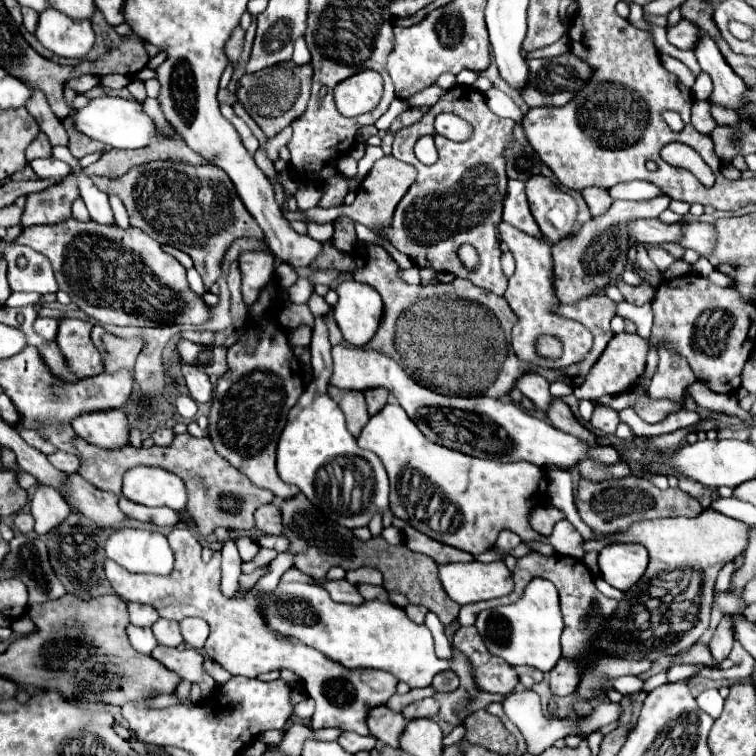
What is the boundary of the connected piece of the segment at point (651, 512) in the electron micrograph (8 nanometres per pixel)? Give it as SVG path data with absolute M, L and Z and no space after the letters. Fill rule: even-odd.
M626 477L626 479L610 479L602 483L590 483L586 479L578 481L578 495L576 495L576 509L582 517L582 521L596 533L612 535L618 531L626 531L630 523L642 521L642 519L660 519L660 517L698 517L704 507L692 499L682 489L656 489L650 481L640 477Z

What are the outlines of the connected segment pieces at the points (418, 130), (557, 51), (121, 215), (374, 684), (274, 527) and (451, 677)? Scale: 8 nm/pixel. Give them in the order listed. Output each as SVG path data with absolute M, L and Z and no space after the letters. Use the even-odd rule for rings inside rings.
M456 85L446 95L442 95L442 99L434 107L430 107L430 111L420 119L420 123L414 123L412 127L400 129L396 133L392 155L398 161L412 165L418 171L418 177L398 203L394 211L394 225L386 229L386 237L400 253L408 255L416 267L428 265L438 273L454 273L456 277L468 279L476 287L482 287L496 295L504 295L508 279L500 267L502 251L496 239L498 223L504 219L506 223L512 223L514 227L534 237L542 237L538 225L534 223L534 217L530 215L530 207L524 195L524 183L516 179L508 181L506 177L502 151L506 149L506 143L510 143L512 127L514 127L512 119L500 119L488 109L486 99L480 91ZM444 111L454 113L460 119L468 121L472 125L472 137L462 143L454 143L438 135L434 131L434 117ZM422 135L432 135L438 147L438 161L430 167L420 163L414 155L414 143ZM466 243L472 245L480 257L472 273L456 259L458 249Z
M564 36L562 39L551 46L535 50L527 55L527 59L532 58L551 58L559 56L570 49L569 38Z
M110 195L110 207L112 207L112 213L114 213L116 223L122 225L122 227L130 227L130 221L128 221L128 215L126 215L126 209L124 209L124 203L118 197Z
M172 529L168 543L176 555L174 571L166 577L162 575L138 575L124 571L114 561L106 559L104 573L112 589L126 603L146 603L156 607L160 617L166 619L184 619L184 617L202 617L210 625L210 637L206 641L206 653L210 659L220 663L232 675L258 677L274 669L292 669L300 675L306 693L316 701L316 711L310 723L310 729L338 727L342 731L354 731L358 735L368 735L366 715L372 707L384 705L394 693L398 679L392 673L376 669L346 669L322 653L296 643L296 639L286 639L274 635L266 627L266 621L258 609L258 597L250 595L244 599L228 599L220 591L221 551L216 551L209 563L200 557L200 543L188 529Z
M276 503L260 507L254 513L254 521L256 521L256 529L260 529L262 533L268 533L268 535L280 535L282 533L282 521L280 521Z
M448 670L446 673L438 675L438 677L434 679L434 683L432 683L432 685L436 687L437 693L452 692L454 689L458 689L459 687L459 677L454 671Z

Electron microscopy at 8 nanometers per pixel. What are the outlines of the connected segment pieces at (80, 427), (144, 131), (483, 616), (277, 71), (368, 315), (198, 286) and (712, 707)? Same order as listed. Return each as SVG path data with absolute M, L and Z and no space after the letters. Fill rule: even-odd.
M122 409L78 415L74 417L72 427L78 437L102 449L118 449L128 445L128 419Z
M120 97L90 99L90 103L78 111L74 111L70 115L70 119L82 135L96 139L96 141L102 141L104 145L110 145L116 149L140 149L140 147L146 147L146 143L150 143L152 137L156 137L156 139L164 137L154 127L152 119L148 119L148 115L142 111L142 103L120 99Z
M532 579L526 585L524 595L512 605L482 611L476 619L476 627L488 651L496 657L502 657L510 665L530 665L546 673L562 655L560 633L564 623L558 605L558 591L548 579Z
M292 61L276 63L268 69L262 69L254 75L244 75L238 81L236 97L248 111L248 115L258 123L266 137L274 137L284 127L288 127L294 117L300 117L306 109L312 85L312 65L296 65Z
M342 281L336 293L338 303L334 305L334 319L344 339L356 347L364 347L380 325L382 299L378 291L366 283Z
M194 267L188 271L188 285L190 285L190 289L194 293L198 293L198 295L204 293L204 283L202 283L202 279L200 279L200 275L198 275L198 271Z
M708 689L708 691L704 691L704 693L700 693L700 695L696 697L696 703L698 703L698 707L700 707L704 713L708 713L712 719L718 719L720 713L722 713L724 699L720 697L718 689Z

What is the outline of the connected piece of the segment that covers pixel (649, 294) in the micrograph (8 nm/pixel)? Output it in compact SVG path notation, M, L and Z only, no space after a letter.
M616 281L616 287L620 289L620 293L624 295L624 299L628 301L628 303L632 303L632 305L636 305L636 307L640 307L640 305L644 305L644 303L650 303L652 299L654 299L654 289L652 287L642 287L642 285L638 285L638 287L632 287L632 285L626 285L624 281Z

